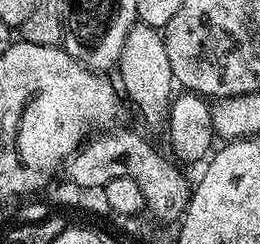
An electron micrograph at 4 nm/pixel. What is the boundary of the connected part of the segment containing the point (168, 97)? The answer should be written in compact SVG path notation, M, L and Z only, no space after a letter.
M132 26L126 36L126 44L122 46L119 70L118 82L123 97L138 106L146 125L163 127L174 97L174 79L170 72L170 59L166 57L163 33L155 26Z

